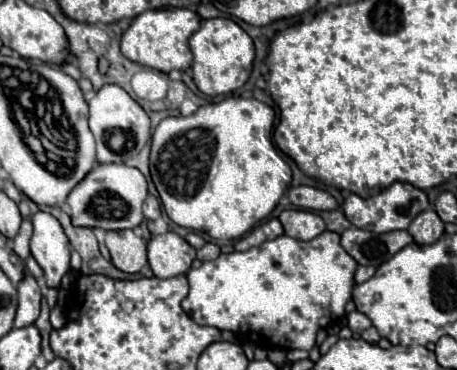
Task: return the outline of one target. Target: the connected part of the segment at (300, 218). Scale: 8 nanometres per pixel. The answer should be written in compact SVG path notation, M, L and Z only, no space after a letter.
M283 210L279 222L283 224L285 234L295 240L311 240L325 230L323 218L309 210Z

